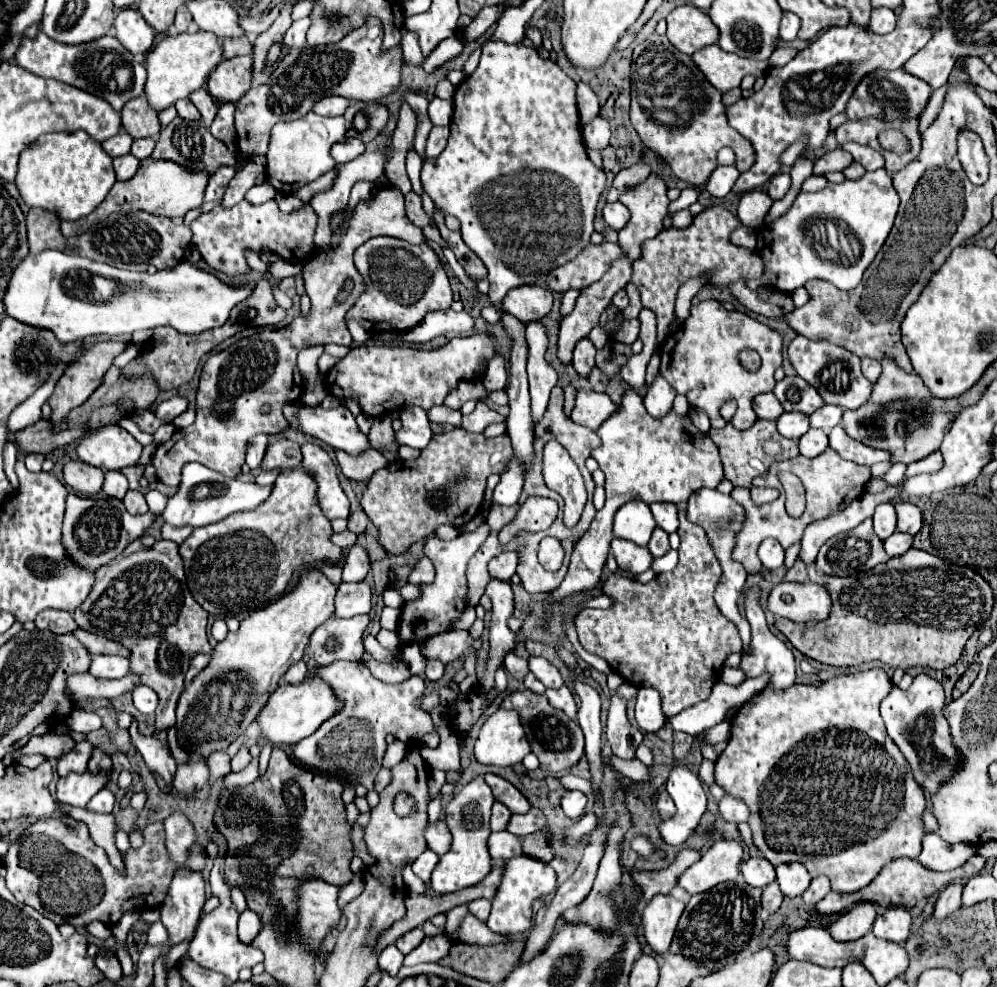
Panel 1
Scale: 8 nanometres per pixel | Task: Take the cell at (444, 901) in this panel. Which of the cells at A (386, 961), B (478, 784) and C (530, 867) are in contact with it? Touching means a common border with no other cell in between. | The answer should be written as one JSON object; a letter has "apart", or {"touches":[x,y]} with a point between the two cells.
{"A":{"touches":[386,946]},"B":{"touches":[467,886]},"C":{"touches":[500,879]}}

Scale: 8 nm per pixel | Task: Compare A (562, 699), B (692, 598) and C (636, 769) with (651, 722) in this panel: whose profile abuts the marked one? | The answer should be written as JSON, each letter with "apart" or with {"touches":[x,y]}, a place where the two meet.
{"A":"apart","B":{"touches":[659,696]},"C":"apart"}

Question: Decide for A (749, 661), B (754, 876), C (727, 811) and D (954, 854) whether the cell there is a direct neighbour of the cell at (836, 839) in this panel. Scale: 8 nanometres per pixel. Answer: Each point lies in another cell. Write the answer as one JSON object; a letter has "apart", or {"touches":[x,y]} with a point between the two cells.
{"A":{"touches":[779,690]},"B":{"touches":[768,860]},"C":{"touches":[743,802]},"D":{"touches":[920,845]}}

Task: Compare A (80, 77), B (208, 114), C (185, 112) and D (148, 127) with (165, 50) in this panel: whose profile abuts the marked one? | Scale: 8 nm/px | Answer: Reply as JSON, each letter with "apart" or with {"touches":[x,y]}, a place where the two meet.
{"A":{"touches":[146,77]},"B":{"touches":[196,90]},"C":{"touches":[181,98]},"D":{"touches":[149,103]}}

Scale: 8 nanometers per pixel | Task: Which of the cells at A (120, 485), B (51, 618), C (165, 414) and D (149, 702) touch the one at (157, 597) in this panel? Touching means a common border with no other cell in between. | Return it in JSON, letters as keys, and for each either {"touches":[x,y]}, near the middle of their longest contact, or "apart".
{"A":"apart","B":{"touches":[75,620]},"C":"apart","D":{"touches":[155,692]}}

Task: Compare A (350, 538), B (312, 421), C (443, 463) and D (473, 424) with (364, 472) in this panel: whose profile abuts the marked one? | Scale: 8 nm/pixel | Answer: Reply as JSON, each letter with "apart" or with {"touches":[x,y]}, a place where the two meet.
{"A":"apart","B":{"touches":[352,454]},"C":{"touches":[378,470]},"D":"apart"}

